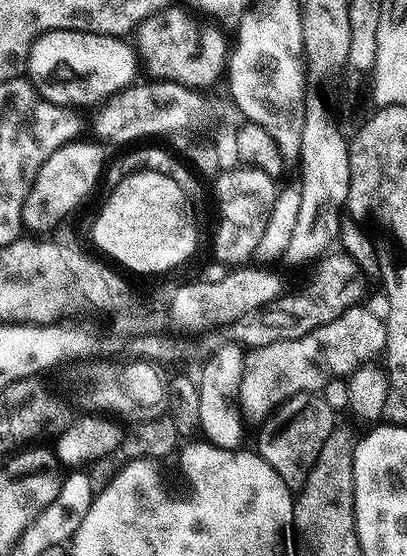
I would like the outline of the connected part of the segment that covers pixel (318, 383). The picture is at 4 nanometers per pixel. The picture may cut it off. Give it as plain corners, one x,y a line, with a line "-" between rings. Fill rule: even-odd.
366,305
350,307
336,321
304,333
292,341
272,341
272,345
246,351
244,377
240,377
238,405
247,424
261,425
280,404
305,391
321,392
330,379
349,376
374,354
386,350
386,324
383,316
369,311

